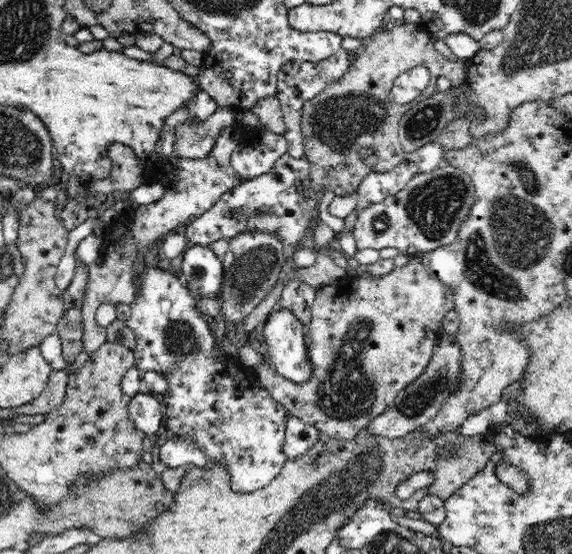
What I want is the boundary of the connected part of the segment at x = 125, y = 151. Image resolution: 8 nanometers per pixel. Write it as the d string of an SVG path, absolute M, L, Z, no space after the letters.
M121 143L113 144L108 150L112 159L109 176L97 182L90 183L87 193L113 194L113 192L127 192L141 186L145 182L143 163L136 158L136 151Z

